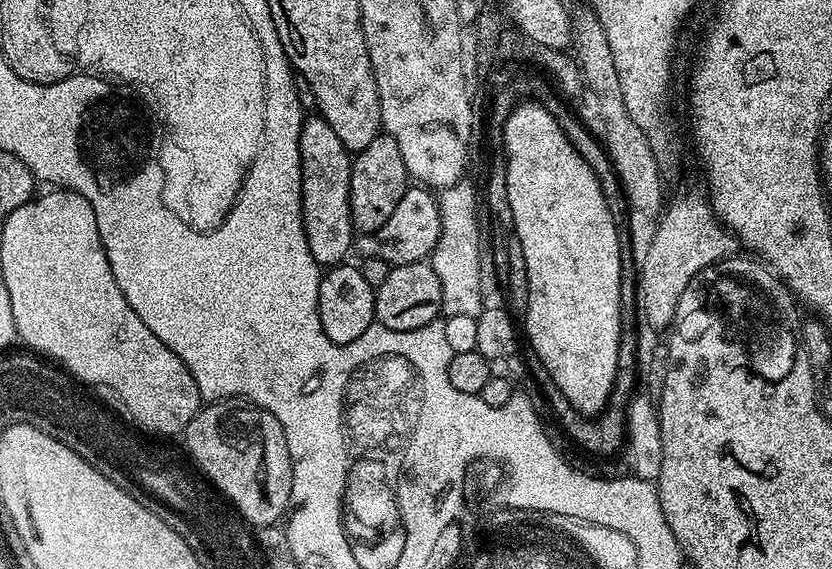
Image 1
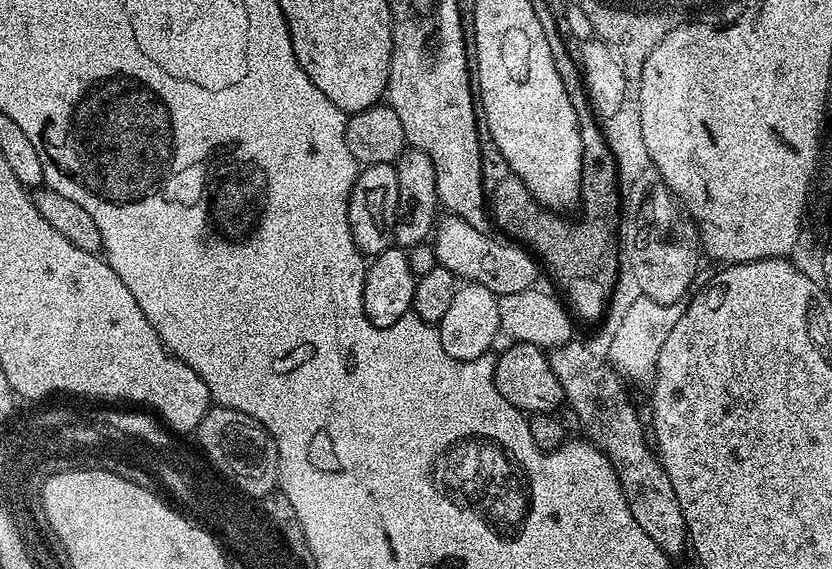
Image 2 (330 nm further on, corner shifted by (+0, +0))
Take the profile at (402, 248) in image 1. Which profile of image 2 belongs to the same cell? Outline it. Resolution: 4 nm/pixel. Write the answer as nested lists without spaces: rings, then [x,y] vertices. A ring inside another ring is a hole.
[[[441,215],[436,221],[434,229],[434,247],[436,249],[437,265],[446,270],[450,270],[461,281],[475,282],[486,287],[493,292],[496,297],[505,296],[506,294],[518,294],[518,290],[526,290],[533,287],[536,281],[536,268],[538,272],[538,261],[527,248],[515,243],[505,242],[503,239],[495,240],[492,236],[487,236],[487,231],[470,226],[457,216]]]

